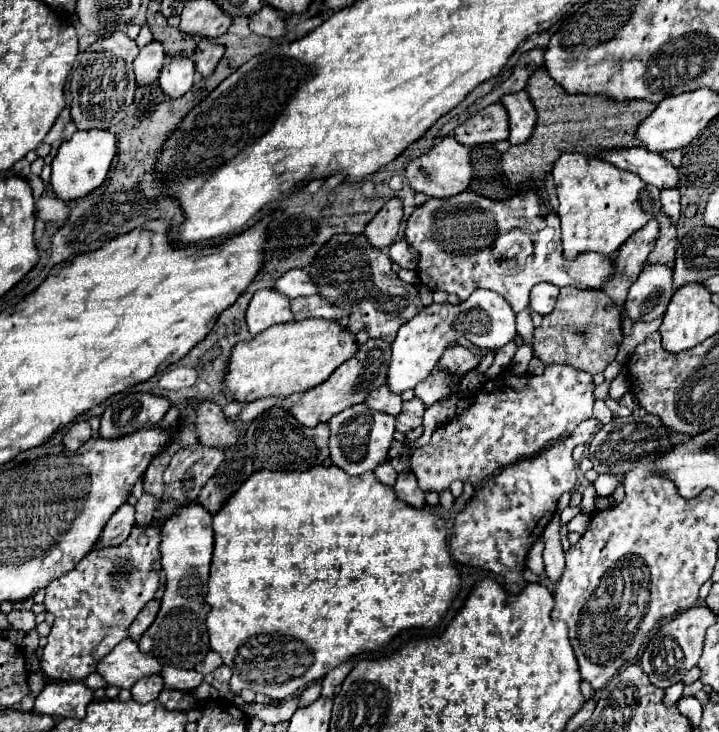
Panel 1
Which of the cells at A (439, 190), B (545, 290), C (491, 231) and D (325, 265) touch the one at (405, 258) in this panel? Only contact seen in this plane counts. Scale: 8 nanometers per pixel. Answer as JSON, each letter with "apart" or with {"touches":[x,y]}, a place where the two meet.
{"A":"apart","B":"apart","C":{"touches":[415,250]},"D":{"touches":[389,257]}}

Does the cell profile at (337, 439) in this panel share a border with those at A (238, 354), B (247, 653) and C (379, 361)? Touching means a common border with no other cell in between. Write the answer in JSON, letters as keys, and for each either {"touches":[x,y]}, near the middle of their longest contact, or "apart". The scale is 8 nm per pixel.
{"A":"apart","B":{"touches":[349,473]},"C":{"touches":[344,410]}}

